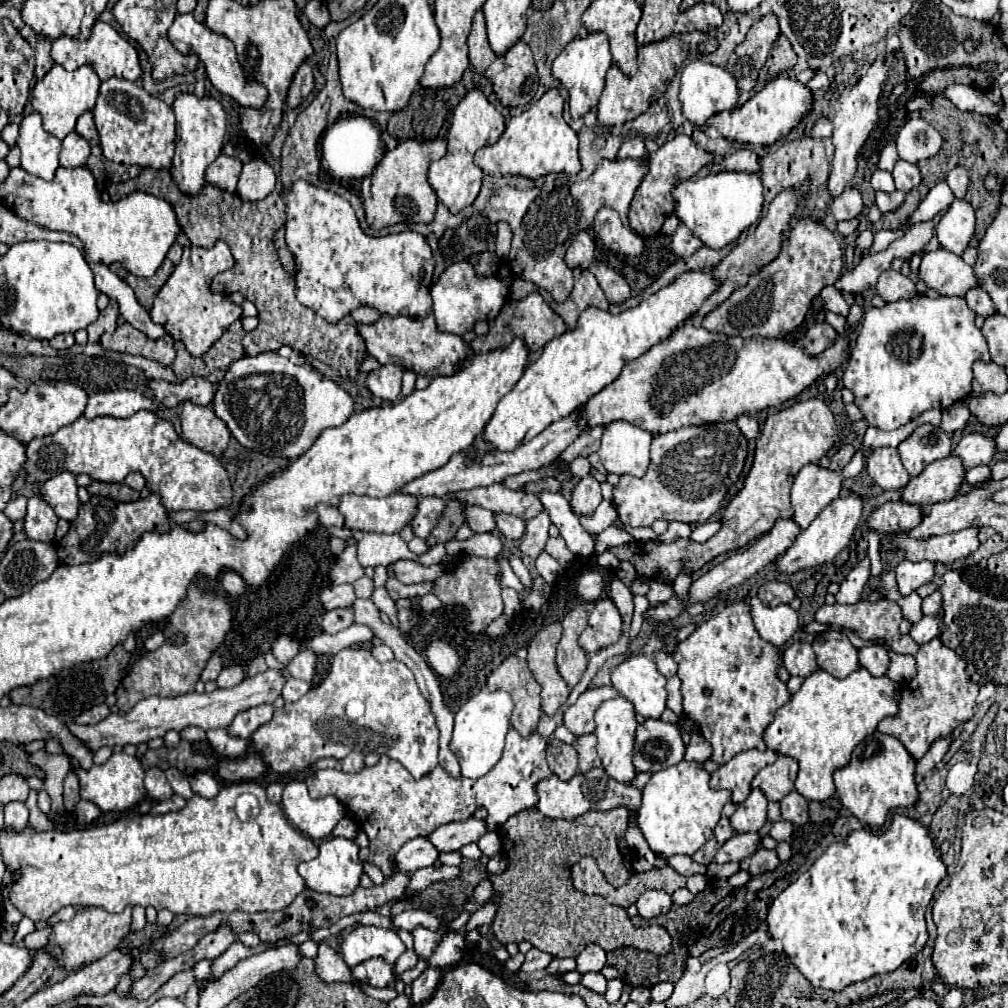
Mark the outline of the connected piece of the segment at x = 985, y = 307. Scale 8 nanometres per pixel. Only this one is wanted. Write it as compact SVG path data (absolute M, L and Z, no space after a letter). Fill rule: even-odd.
M973 287L973 289L965 295L965 301L967 301L967 305L969 305L977 315L989 317L989 315L995 313L995 307L993 307L991 297L989 297L981 287Z

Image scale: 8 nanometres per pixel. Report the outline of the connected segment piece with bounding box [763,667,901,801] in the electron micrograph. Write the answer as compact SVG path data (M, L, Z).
M861 667L845 679L837 679L819 669L811 673L791 701L775 713L763 739L769 749L797 759L799 775L795 789L807 801L825 801L835 793L833 771L849 765L853 749L877 729L879 721L897 715L899 699L899 687L887 675L873 677Z

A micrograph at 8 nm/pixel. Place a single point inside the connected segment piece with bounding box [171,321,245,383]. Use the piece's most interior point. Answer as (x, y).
(211, 366)

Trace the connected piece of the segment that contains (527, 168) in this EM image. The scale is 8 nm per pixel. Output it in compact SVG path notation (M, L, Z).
M549 89L535 105L507 123L505 133L495 145L479 149L475 153L475 163L483 173L493 177L521 175L527 179L539 179L549 173L577 175L581 171L577 143L577 133L563 121L563 99L559 91Z

